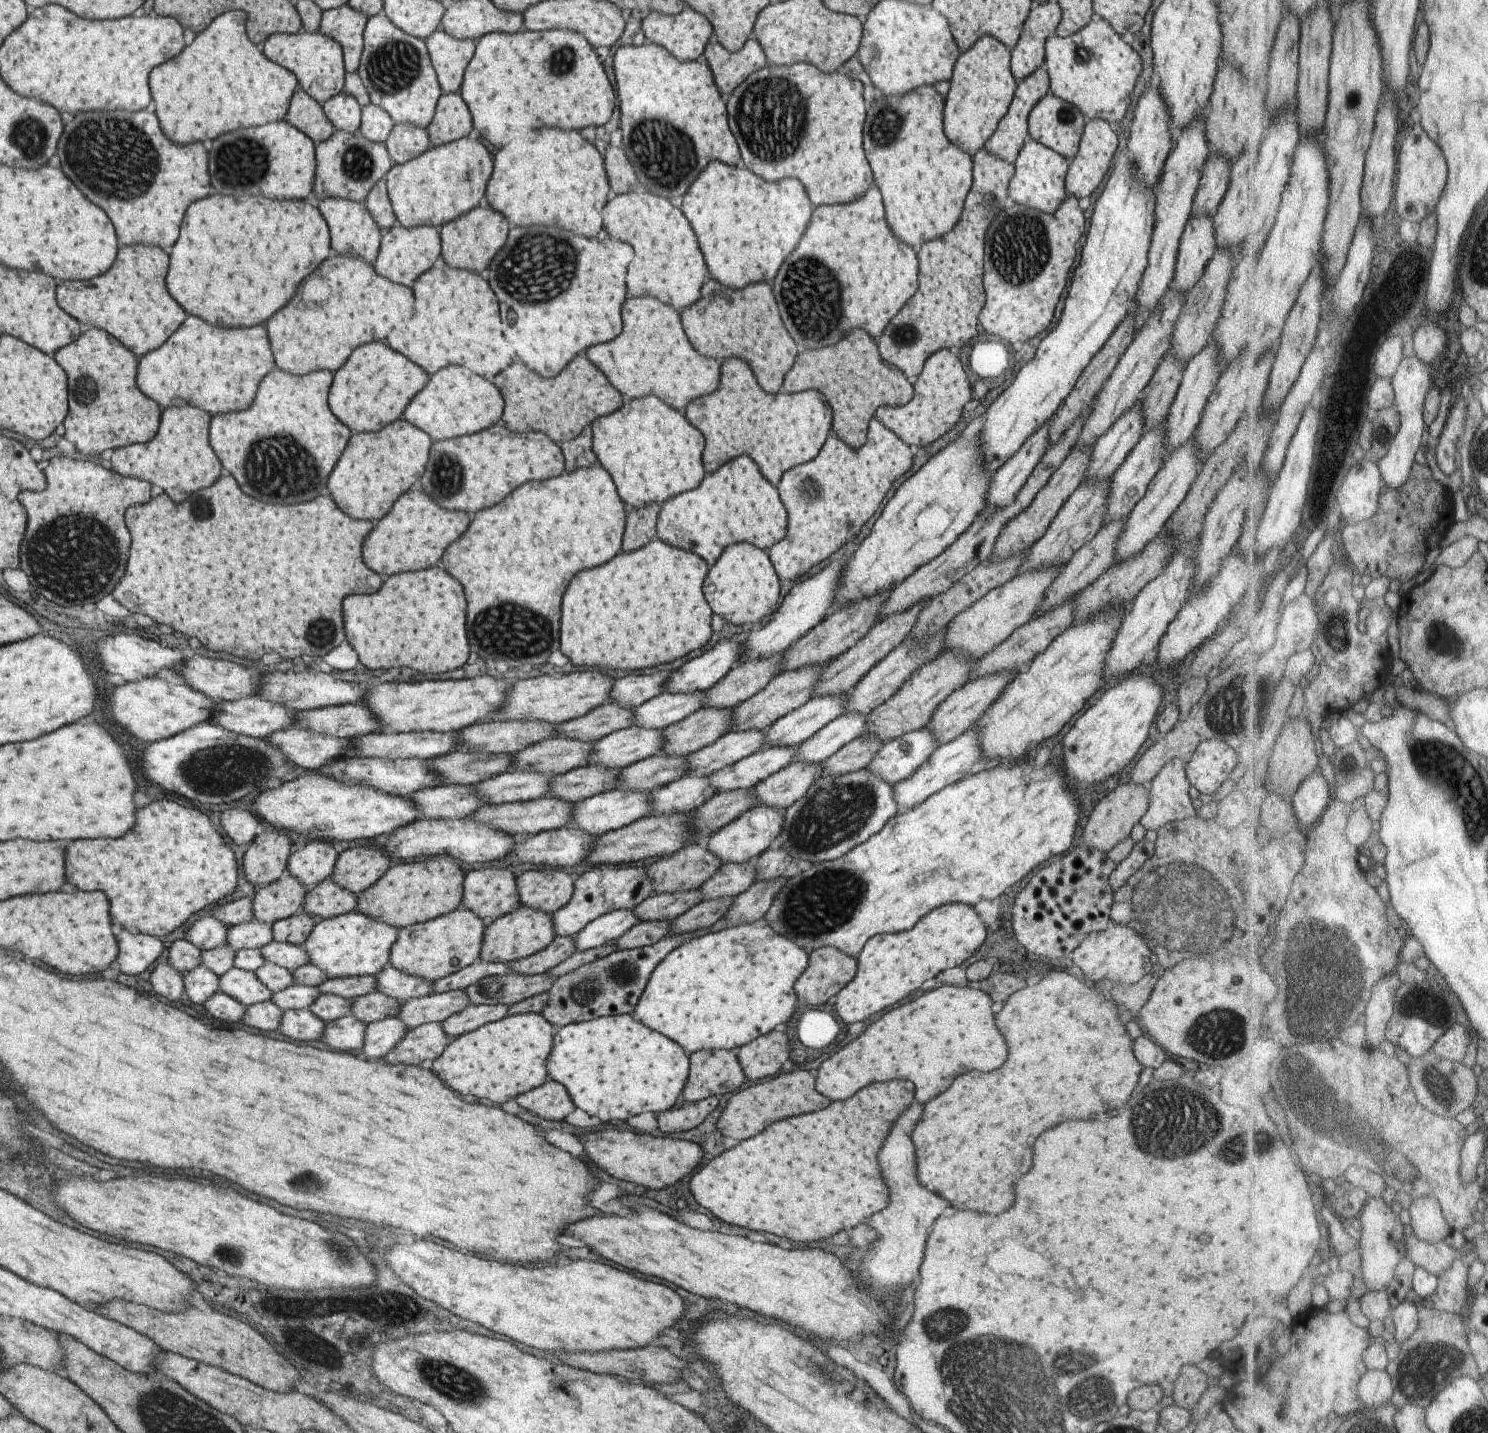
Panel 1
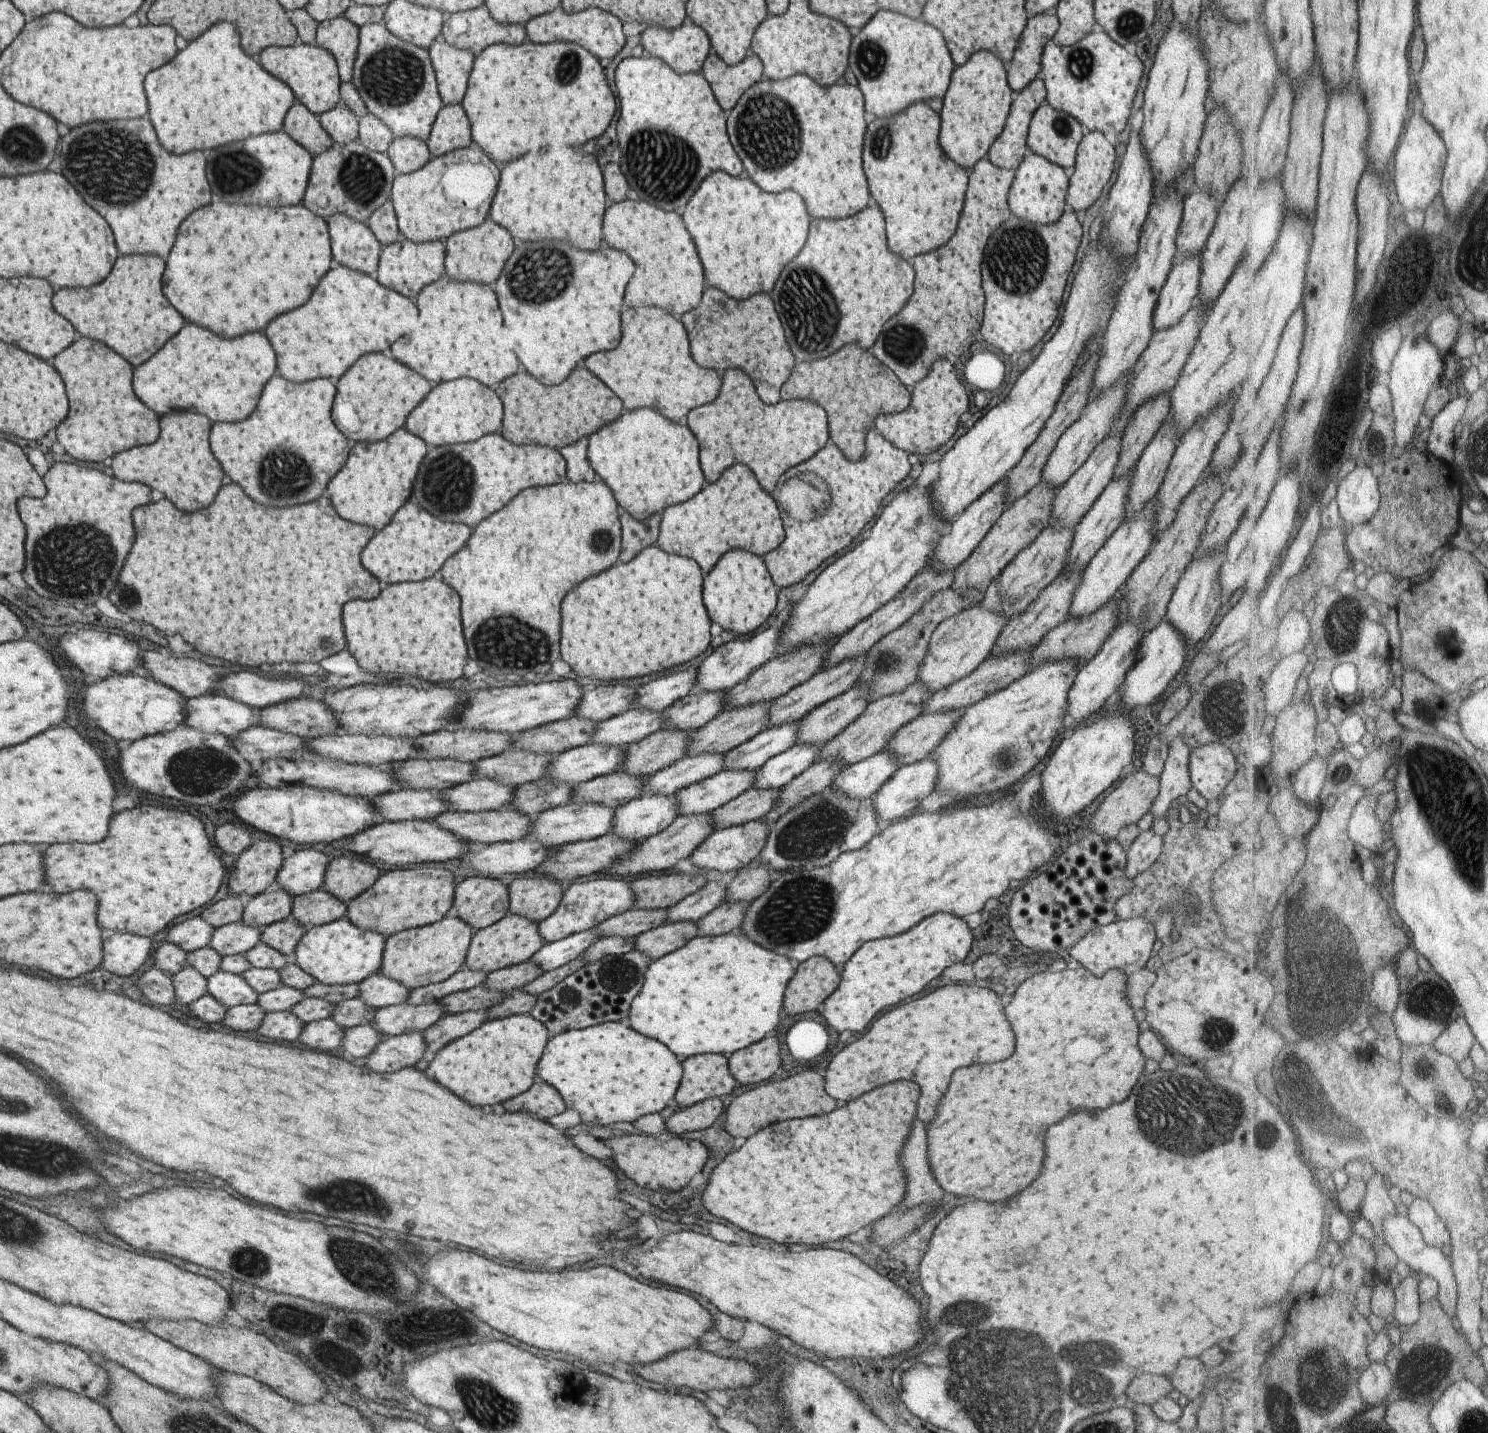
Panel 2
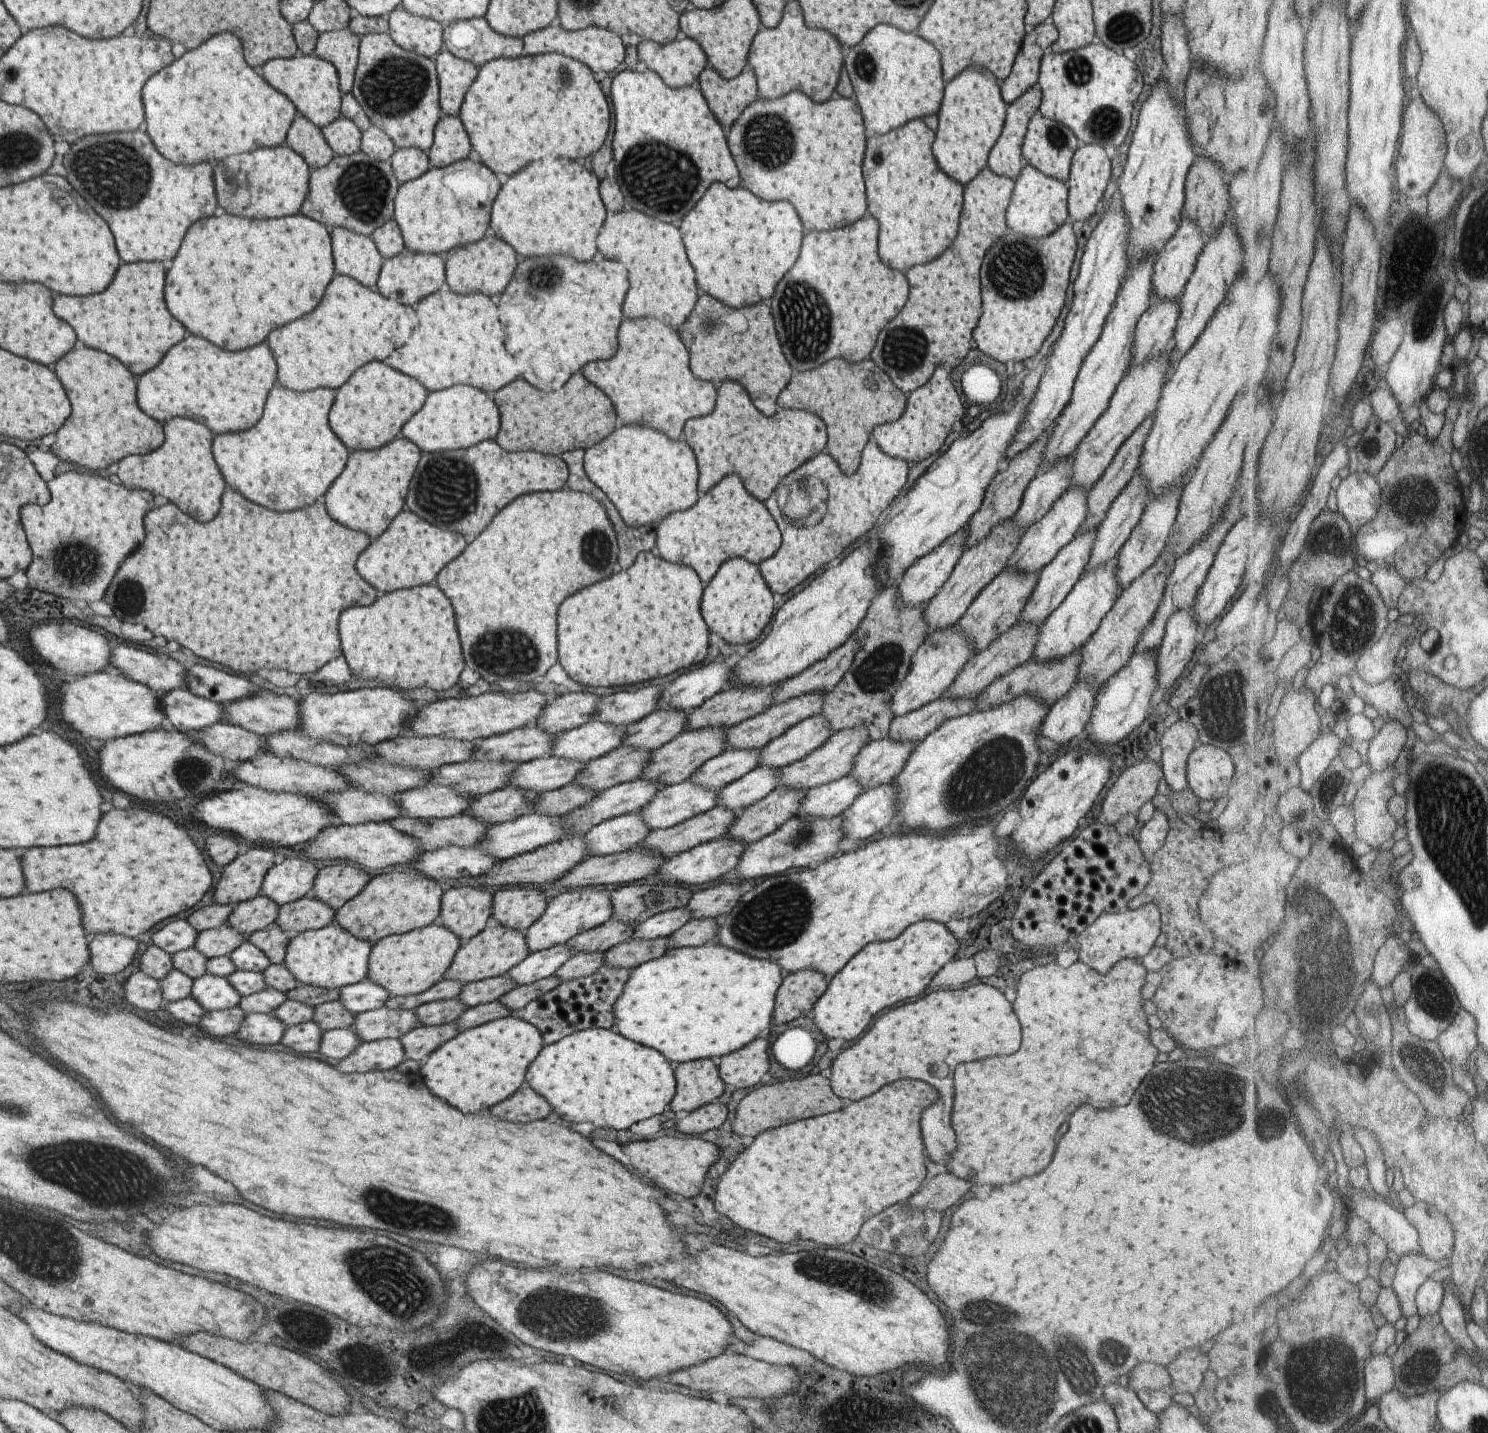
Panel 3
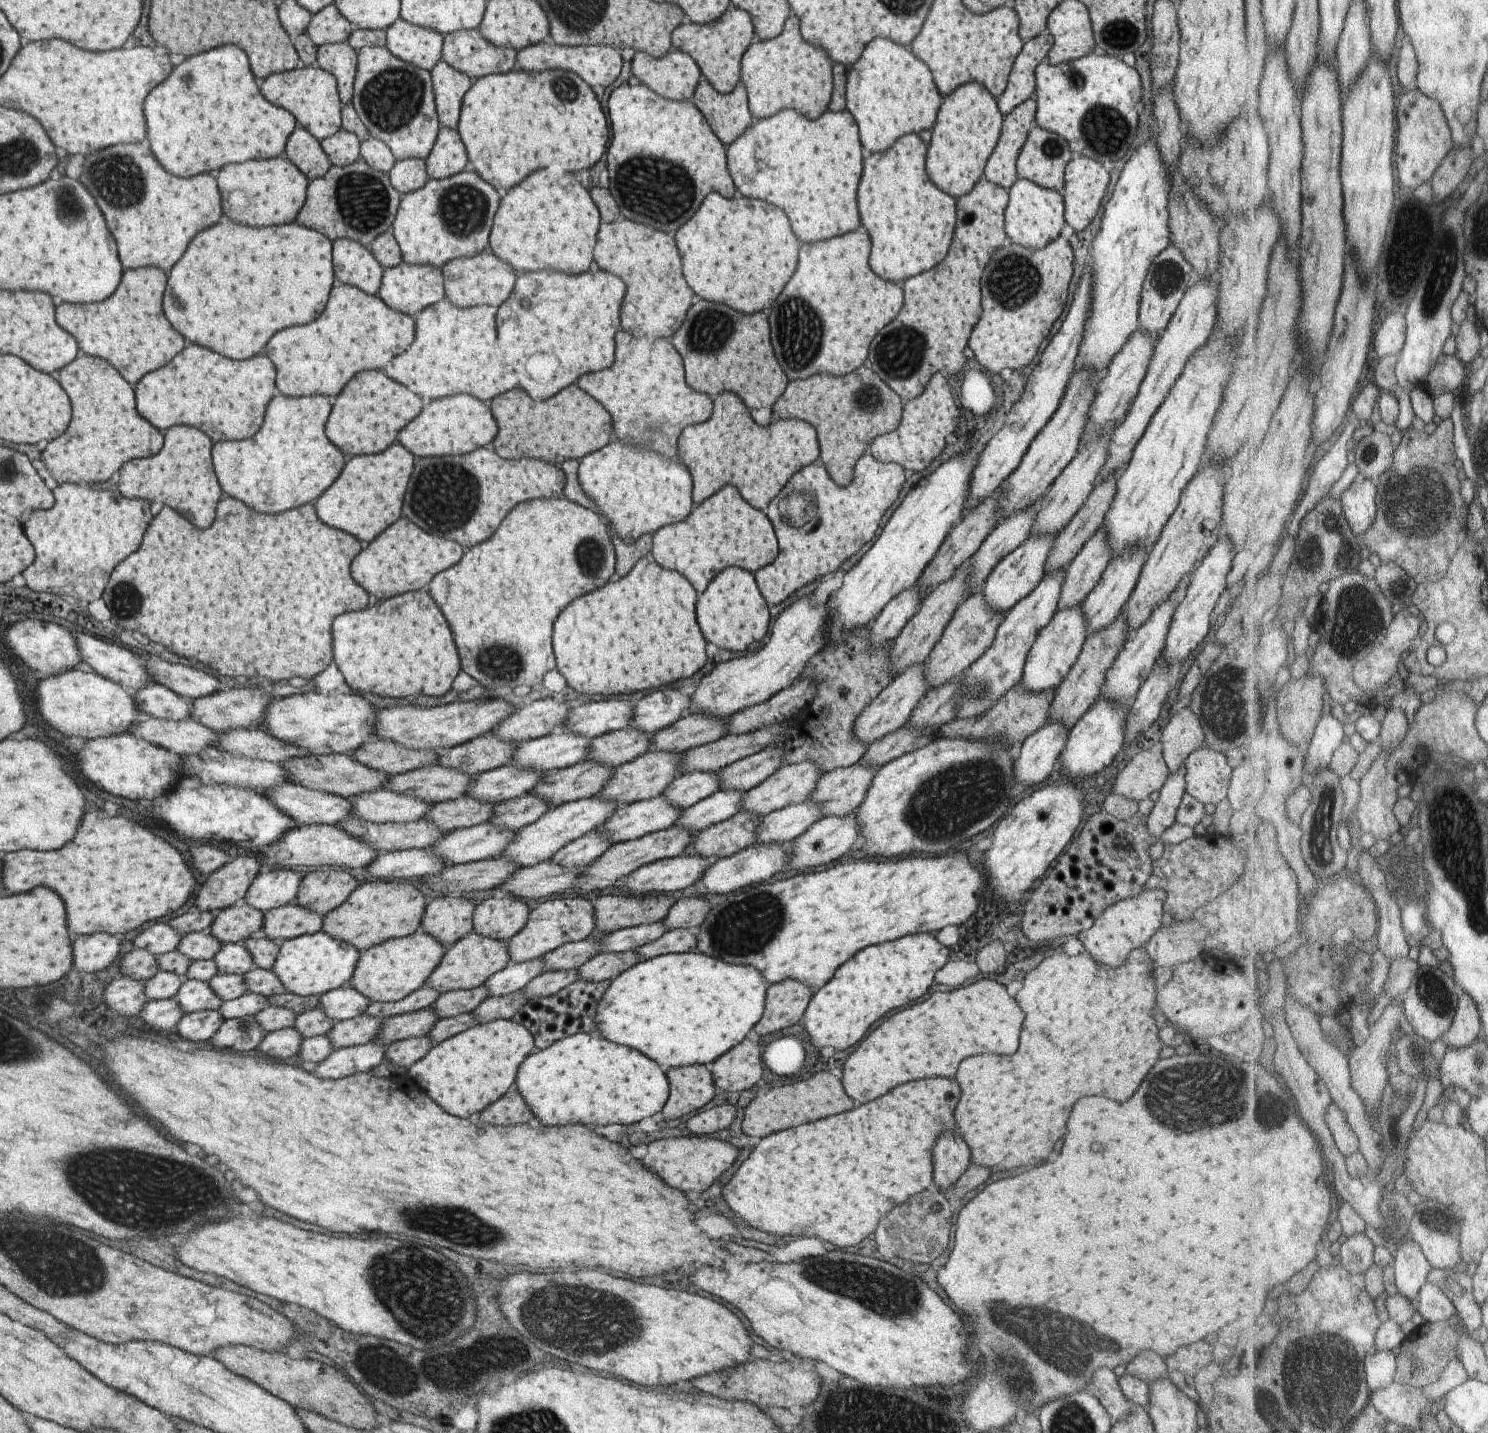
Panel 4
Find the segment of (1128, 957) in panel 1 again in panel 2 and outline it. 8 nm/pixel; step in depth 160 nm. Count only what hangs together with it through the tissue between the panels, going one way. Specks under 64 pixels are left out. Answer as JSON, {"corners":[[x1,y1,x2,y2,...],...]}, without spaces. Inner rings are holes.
{"corners":[[1139,915,1130,919,1115,918,1113,922,1106,925,1097,925,1087,931,1075,944,1069,947,1069,956,1072,965,1081,965,1088,970,1094,977,1099,978,1109,969,1123,968,1128,964,1141,968,1149,958,1151,946,1155,942,1156,934,1154,926,1149,919]]}

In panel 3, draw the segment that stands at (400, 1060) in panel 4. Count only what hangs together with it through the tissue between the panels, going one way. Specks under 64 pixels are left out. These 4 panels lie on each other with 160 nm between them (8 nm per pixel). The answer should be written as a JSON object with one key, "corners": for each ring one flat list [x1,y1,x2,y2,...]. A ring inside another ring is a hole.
{"corners":[[454,1023,434,1027,415,1026,397,1040,403,1049,404,1058,423,1063,440,1044,447,1042,459,1032]]}

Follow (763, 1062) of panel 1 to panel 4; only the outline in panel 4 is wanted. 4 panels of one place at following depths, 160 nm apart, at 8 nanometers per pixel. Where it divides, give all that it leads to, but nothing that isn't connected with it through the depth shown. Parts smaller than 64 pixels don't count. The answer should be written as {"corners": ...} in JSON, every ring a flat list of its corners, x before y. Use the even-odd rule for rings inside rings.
{"corners":[[743,1039,708,1065,714,1087,721,1092,741,1092,761,1078,761,1054,757,1044]]}

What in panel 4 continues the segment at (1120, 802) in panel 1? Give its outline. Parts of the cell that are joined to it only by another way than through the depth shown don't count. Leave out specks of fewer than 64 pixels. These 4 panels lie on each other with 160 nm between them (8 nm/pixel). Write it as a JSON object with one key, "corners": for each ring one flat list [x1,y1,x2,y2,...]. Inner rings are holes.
{"corners":[[1145,750,1145,752,1135,754,1125,764,1125,768,1115,778,1113,788,1119,790,1121,796,1123,794,1129,796,1129,792,1131,792,1131,794,1139,796,1135,800,1143,800,1148,798,1151,792,1157,792,1161,788,1168,773,1162,753]]}

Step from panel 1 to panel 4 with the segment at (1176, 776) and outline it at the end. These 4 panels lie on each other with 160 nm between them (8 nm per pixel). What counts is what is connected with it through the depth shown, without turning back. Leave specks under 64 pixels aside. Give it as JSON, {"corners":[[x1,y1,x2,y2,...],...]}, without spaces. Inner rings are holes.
{"corners":[[1188,706,1169,716,1161,732,1160,742,1169,773,1175,772,1190,752,1205,746,1198,718]]}

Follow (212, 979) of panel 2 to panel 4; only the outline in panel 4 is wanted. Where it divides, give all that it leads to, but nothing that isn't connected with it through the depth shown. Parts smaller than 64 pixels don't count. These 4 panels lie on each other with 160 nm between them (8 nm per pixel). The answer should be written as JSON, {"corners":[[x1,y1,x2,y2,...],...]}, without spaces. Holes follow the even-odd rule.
{"corners":[[193,979,183,981,172,999,178,1004,179,1010,183,1014,204,1010,215,1011,223,1002,211,992,207,983]]}

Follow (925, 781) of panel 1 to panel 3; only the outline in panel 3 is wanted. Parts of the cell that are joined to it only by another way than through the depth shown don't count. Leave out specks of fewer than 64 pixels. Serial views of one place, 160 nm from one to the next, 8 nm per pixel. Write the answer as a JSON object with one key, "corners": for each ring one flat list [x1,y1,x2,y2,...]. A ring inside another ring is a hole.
{"corners":[[889,783,863,790,842,813,839,830,847,840,867,840,896,814,896,793]]}

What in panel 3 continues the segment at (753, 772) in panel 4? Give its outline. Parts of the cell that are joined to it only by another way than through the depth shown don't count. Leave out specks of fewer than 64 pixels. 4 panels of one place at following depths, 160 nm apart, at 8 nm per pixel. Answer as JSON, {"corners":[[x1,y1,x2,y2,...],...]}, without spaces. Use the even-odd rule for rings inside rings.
{"corners":[[820,714,799,721,760,748,755,767,777,769,798,761,823,744,830,734,828,723]]}

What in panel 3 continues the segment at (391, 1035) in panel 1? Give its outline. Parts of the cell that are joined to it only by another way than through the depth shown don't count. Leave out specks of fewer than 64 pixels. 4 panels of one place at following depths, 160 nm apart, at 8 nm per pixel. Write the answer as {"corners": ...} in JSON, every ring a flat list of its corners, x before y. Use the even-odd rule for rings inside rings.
{"corners":[[351,1028,329,1029,321,1034,316,1050,317,1058,344,1059,360,1042]]}

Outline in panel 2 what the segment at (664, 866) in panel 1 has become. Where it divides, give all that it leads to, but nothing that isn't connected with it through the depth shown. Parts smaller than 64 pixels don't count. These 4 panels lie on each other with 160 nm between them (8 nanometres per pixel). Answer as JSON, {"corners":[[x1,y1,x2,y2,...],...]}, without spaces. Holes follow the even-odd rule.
{"corners":[[695,870,694,874,638,875,628,883,632,890,633,909,667,909,705,885,704,874,703,871]]}

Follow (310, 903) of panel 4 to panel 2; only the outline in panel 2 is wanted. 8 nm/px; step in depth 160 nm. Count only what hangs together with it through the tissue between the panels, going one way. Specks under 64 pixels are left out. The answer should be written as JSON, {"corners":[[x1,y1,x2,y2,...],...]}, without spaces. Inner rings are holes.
{"corners":[[343,852,343,856,334,856,327,865,326,874,323,877,322,886,329,894,333,894,335,898,343,902,349,902,357,897,363,891,370,888,377,881,377,870,373,868,373,864,363,863,359,860,348,859]]}

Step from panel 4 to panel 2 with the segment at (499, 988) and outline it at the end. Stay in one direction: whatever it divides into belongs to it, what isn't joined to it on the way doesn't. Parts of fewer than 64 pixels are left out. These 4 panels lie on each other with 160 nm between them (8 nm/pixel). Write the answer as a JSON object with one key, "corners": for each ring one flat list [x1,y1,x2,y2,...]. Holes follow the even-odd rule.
{"corners":[[594,928,573,933,561,940,545,943,528,960,537,964,543,972,551,971,576,957,580,957,597,938]]}

